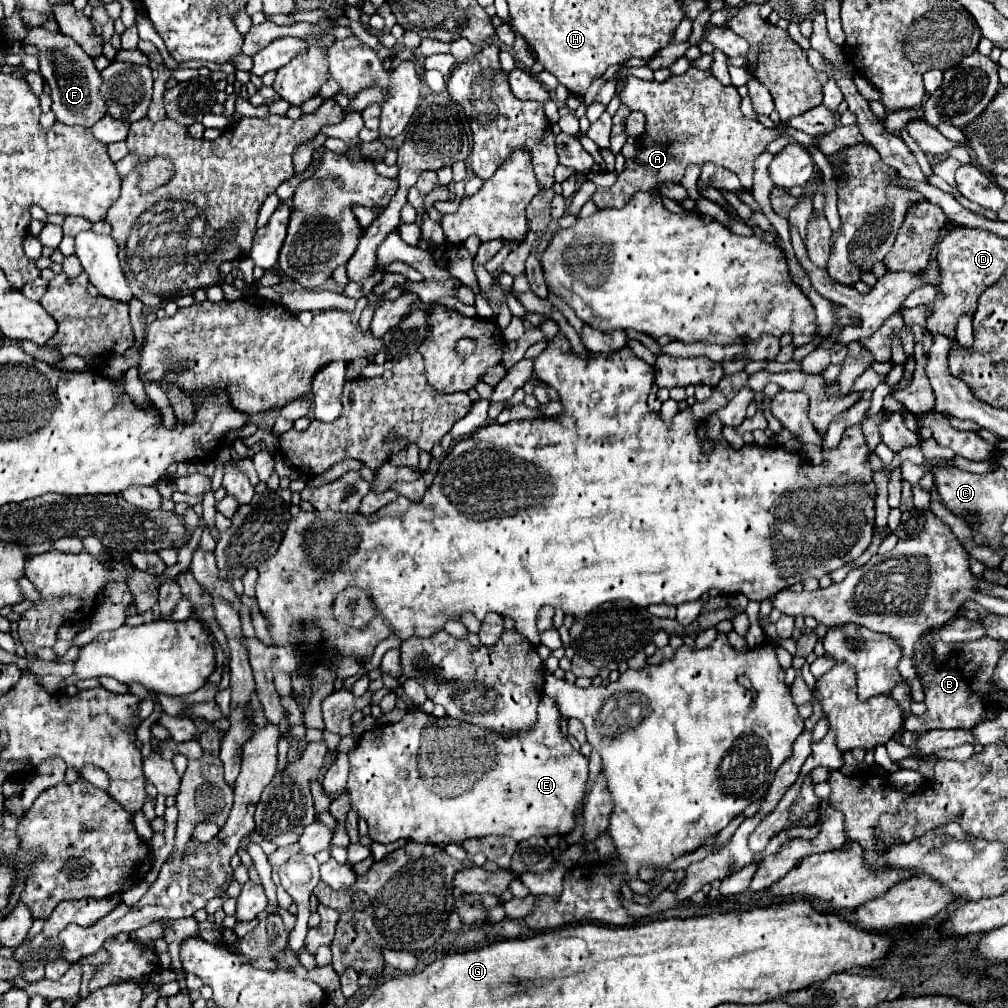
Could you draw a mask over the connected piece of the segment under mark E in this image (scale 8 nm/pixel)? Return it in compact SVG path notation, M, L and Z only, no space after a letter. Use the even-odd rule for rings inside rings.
M547 695L539 703L539 719L537 719L535 727L529 733L519 733L515 737L497 737L493 731L463 723L463 721L457 723L457 719L451 719L451 717L437 719L433 715L419 711L419 709L411 709L411 711L407 711L407 715L399 723L383 725L379 729L371 729L371 731L363 733L359 737L359 745L349 751L351 771L349 771L347 791L351 797L351 809L357 811L359 819L367 821L369 837L377 843L393 843L399 839L407 839L407 841L431 843L431 845L439 845L439 843L463 845L467 839L473 839L473 837L479 839L479 837L487 837L487 835L507 835L515 841L523 841L523 839L533 837L533 835L543 835L543 837L565 835L567 831L571 831L575 827L575 811L583 803L585 781L587 781L589 771L587 771L587 759L579 751L575 751L567 739L563 739L561 729L559 729L559 721L561 721L561 713L559 713L555 701Z

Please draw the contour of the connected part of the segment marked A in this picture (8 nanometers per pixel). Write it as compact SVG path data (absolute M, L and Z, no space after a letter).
M691 67L683 75L673 75L671 79L657 83L657 81L643 81L635 77L627 77L623 89L619 91L623 105L631 111L641 111L645 115L645 133L637 139L637 155L627 159L625 171L617 177L613 187L599 187L591 201L599 209L607 207L623 207L637 191L655 191L667 181L681 183L683 173L689 165L701 167L703 163L715 163L727 167L729 171L737 173L741 185L751 191L753 185L753 161L761 155L773 139L779 135L795 137L803 147L817 145L825 155L837 153L855 143L865 143L863 135L857 125L853 127L837 127L823 137L809 137L803 131L787 129L765 129L759 121L747 119L741 113L741 97L733 85L725 87L719 79L711 73L711 69Z

